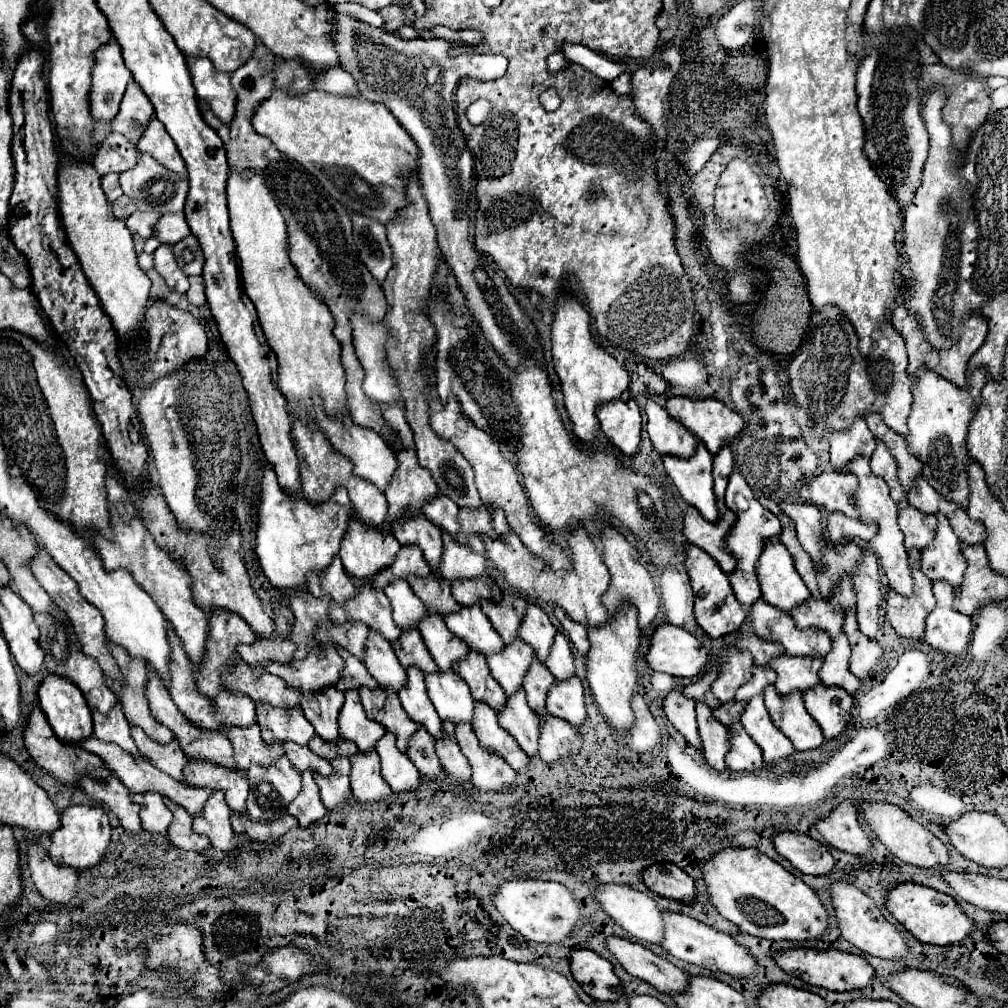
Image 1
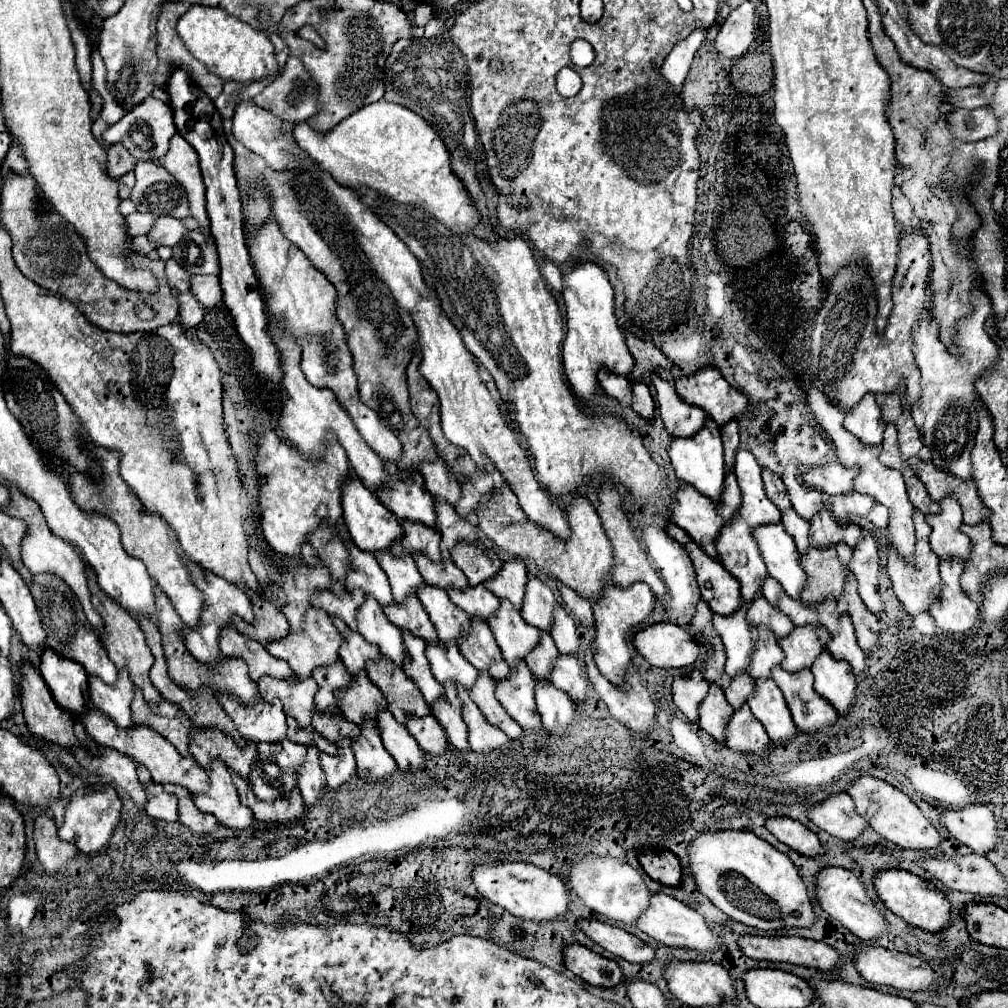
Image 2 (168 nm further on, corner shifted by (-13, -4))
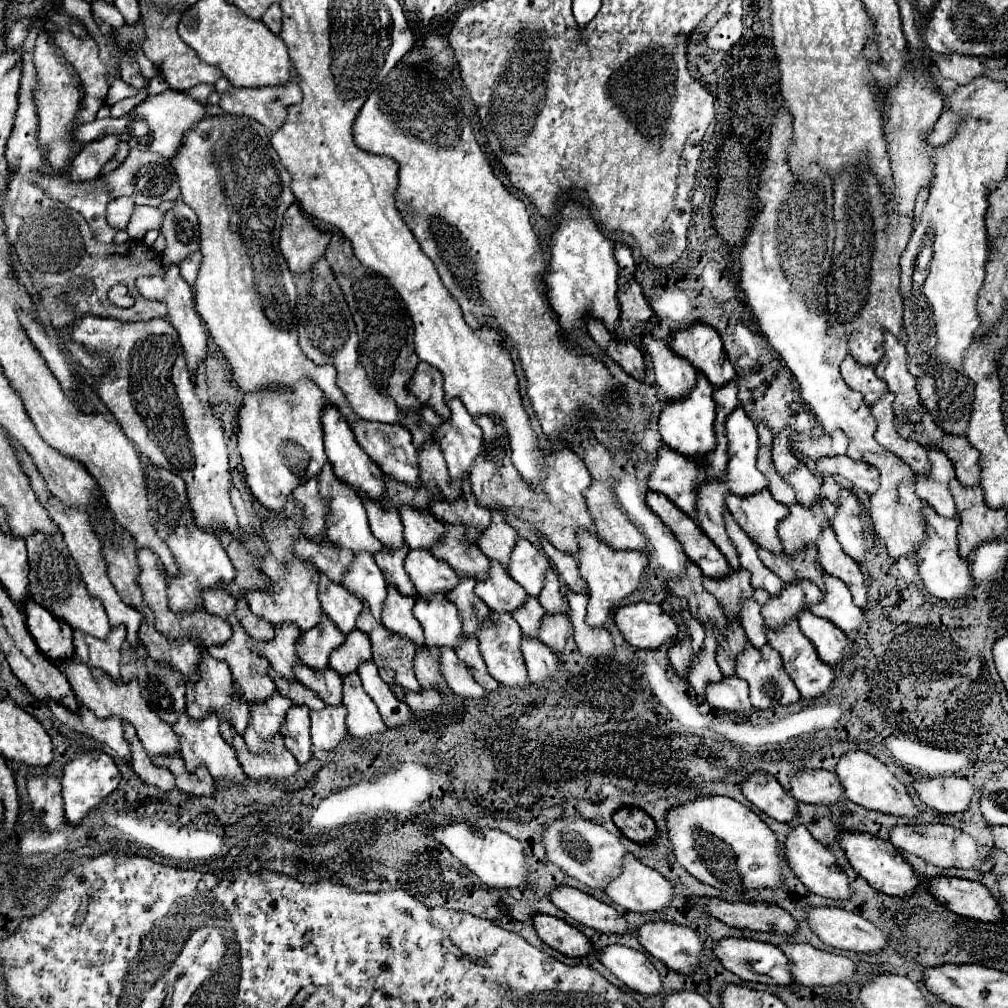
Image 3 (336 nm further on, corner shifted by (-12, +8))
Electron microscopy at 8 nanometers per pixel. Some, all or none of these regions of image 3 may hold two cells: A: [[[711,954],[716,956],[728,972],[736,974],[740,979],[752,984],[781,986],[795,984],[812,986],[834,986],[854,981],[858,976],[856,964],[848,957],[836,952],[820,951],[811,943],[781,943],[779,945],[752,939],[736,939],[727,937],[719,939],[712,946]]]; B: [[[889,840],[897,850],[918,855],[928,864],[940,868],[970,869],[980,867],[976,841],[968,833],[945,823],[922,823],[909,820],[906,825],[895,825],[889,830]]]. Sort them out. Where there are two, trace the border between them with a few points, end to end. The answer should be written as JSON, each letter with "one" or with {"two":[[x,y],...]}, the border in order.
{"A":{"two":[[778,945],[787,959],[789,973],[793,981]]},"B":"one"}

